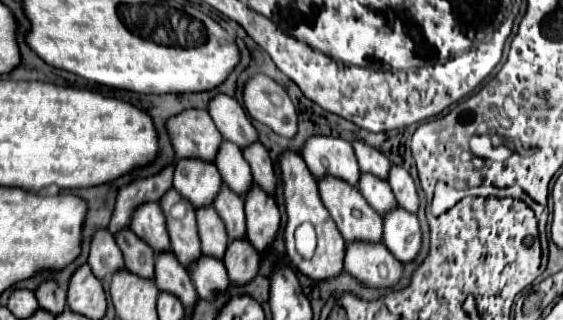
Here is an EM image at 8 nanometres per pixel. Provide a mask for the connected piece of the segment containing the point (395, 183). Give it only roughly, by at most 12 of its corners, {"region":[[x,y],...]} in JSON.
{"region":[[392,165],[388,183],[398,205],[418,211],[418,195],[410,173]]}

